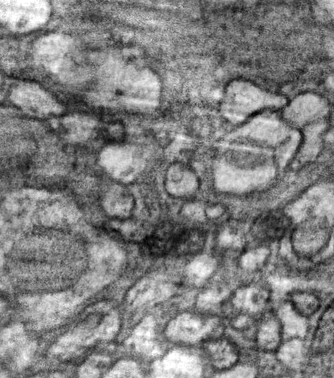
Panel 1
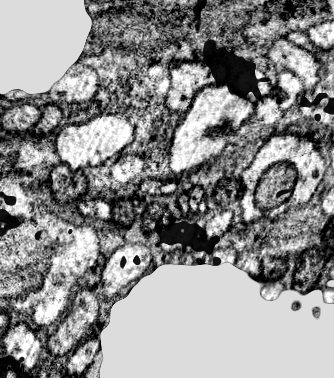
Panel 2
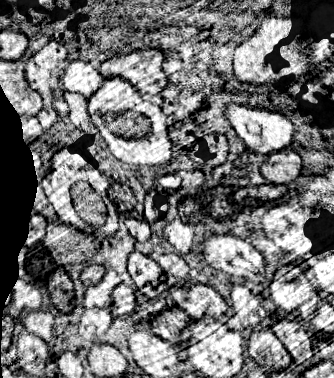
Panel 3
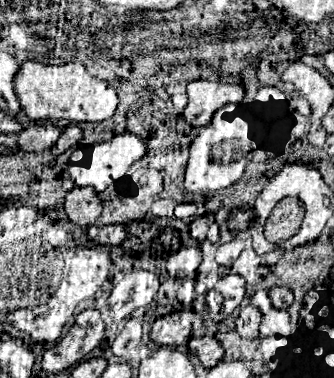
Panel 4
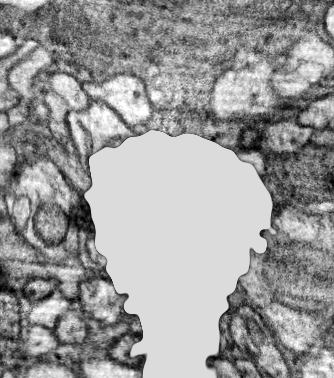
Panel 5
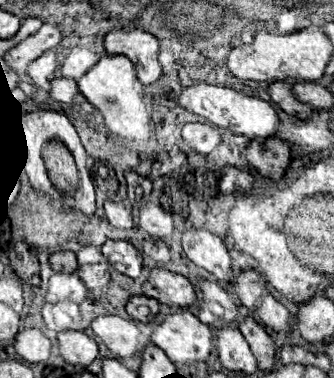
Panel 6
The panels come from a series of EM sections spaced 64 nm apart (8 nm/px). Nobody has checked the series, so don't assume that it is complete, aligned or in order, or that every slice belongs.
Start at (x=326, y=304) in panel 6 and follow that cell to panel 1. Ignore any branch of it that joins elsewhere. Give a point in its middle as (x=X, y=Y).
(x=15, y=342)

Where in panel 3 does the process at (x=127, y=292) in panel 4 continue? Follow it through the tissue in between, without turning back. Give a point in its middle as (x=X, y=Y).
(x=226, y=252)

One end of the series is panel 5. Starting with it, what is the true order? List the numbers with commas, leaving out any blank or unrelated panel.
5, 1, 3, 4, 2, 6

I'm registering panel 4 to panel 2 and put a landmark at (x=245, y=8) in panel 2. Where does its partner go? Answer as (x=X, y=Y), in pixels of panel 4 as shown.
(x=265, y=27)

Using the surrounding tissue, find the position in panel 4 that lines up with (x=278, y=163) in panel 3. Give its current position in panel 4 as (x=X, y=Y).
(x=87, y=206)

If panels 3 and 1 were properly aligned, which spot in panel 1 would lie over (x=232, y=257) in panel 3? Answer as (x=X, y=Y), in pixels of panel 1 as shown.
(x=154, y=288)

